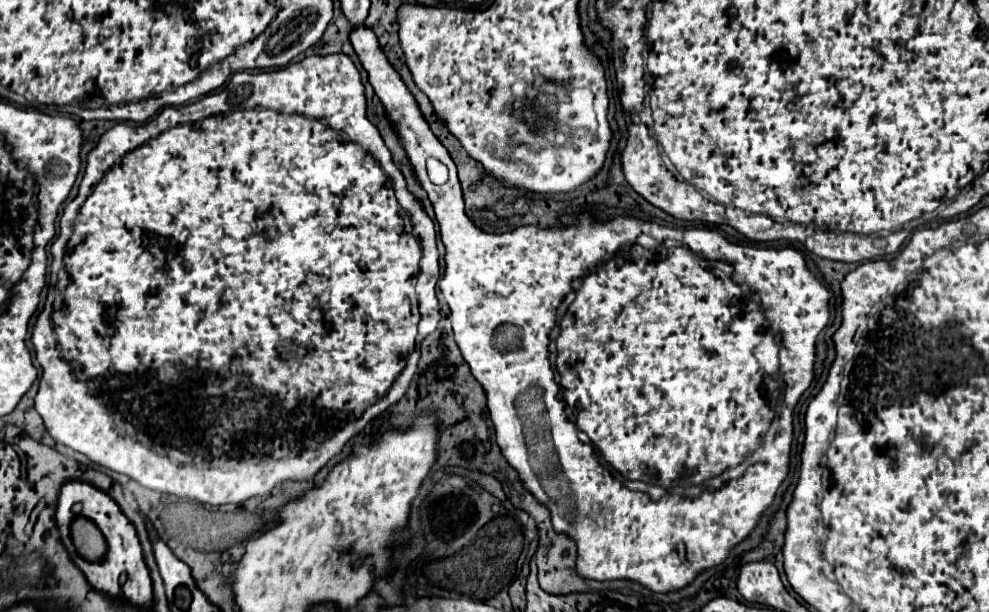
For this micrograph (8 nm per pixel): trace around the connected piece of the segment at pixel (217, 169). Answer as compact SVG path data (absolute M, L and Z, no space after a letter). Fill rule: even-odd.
M333 54L333 56L311 56L311 58L305 58L305 60L301 60L301 62L295 62L295 64L289 64L289 66L285 66L285 68L279 68L279 70L271 70L271 72L259 72L259 74L249 74L249 72L237 72L237 74L233 74L233 76L231 76L231 80L229 80L229 82L227 82L227 86L223 86L223 88L221 88L221 90L217 90L217 92L215 92L215 94L209 94L209 96L205 96L205 98L201 98L201 100L197 100L197 102L193 102L193 104L185 104L185 106L173 106L173 108L165 108L165 110L163 110L163 112L161 112L161 114L159 114L159 116L155 116L155 118L153 118L153 120L149 120L149 122L145 122L145 124L137 124L137 126L131 126L131 124L117 124L117 126L113 126L113 128L111 128L111 130L107 130L107 132L105 132L105 134L103 134L103 136L101 136L101 140L99 140L99 144L97 144L97 148L95 148L95 150L93 150L93 152L91 152L91 154L89 154L89 156L87 156L87 168L85 168L85 176L83 176L83 180L81 180L81 186L79 186L79 194L77 194L77 198L75 198L75 200L73 200L73 202L71 202L71 204L69 204L69 206L67 206L67 208L65 208L65 212L63 212L63 218L61 218L61 219L60 219L60 231L59 231L59 234L58 234L58 236L57 236L57 238L56 238L56 240L55 240L55 241L54 241L54 243L53 243L53 244L52 244L52 246L51 246L51 248L50 248L50 254L51 254L51 264L50 264L50 265L49 265L49 268L48 268L48 273L49 273L49 282L50 282L50 285L53 285L53 286L51 286L51 287L50 287L50 289L49 289L49 291L48 291L48 294L47 294L47 298L46 298L46 301L45 301L45 305L44 305L44 309L43 309L43 310L42 310L42 311L40 311L40 312L39 312L39 313L38 313L38 315L39 315L39 320L37 320L37 324L35 324L35 330L33 330L33 336L31 336L31 342L33 342L33 346L35 346L35 352L37 352L37 362L39 362L39 364L41 364L41 368L43 368L43 376L41 376L41 380L39 380L39 392L37 392L37 396L35 396L35 408L37 408L37 412L39 412L39 414L41 414L41 418L43 418L43 422L45 422L45 426L47 426L47 432L49 432L49 434L51 434L51 436L53 436L53 438L55 438L55 440L57 440L57 442L61 442L61 444L65 444L65 446L69 446L69 448L73 448L73 450L75 450L75 452L81 452L81 454L85 454L85 456L87 456L87 458L89 458L89 460L91 460L91 462L93 462L93 464L99 464L99 466L105 466L105 468L109 468L109 470L115 470L115 472L119 472L119 474L125 474L125 476L129 476L129 478L133 478L133 480L135 480L135 482L139 482L139 484L141 484L141 486L145 486L145 488L151 488L151 490L157 490L157 492L165 492L165 494L173 494L173 496L181 496L181 498L191 498L191 500L201 500L201 502L205 502L205 504L213 504L213 506L217 506L217 504L241 504L241 502L245 502L245 500L249 500L249 498L253 498L253 496L265 496L265 494L269 494L269 492L271 492L271 490L273 490L273 486L275 486L275 484L279 484L279 482L281 482L281 480L289 480L289 478L291 478L291 480L299 480L299 482L303 482L303 480L311 480L311 478L313 478L313 476L315 476L315 474L317 474L317 472L319 472L319 470L321 470L321 468L323 468L323 466L325 466L325 464L327 464L327 462L329 462L329 460L331 460L331 458L333 458L333 456L337 456L337 454L339 454L339 452L341 452L341 448L343 448L343 446L345 446L345 442L347 442L347 440L349 440L349 438L351 438L351 436L355 436L355 434L357 434L357 432L361 432L361 430L363 430L363 428L365 428L365 424L367 424L367 422L369 422L369 420L371 420L371 418L375 418L375 416L377 416L377 414L381 414L381 412L383 412L383 410L387 410L387 408L389 408L389 406L391 406L391 404L395 404L395 402L397 402L397 400L399 400L399 398L401 398L401 396L403 396L403 394L405 394L405 390L407 390L407 388L409 388L409 382L411 382L411 378L413 378L413 374L415 374L415 370L417 370L417 360L419 360L419 352L415 352L415 354L413 354L413 356L411 356L411 358L409 358L409 354L411 354L411 352L413 352L413 350L415 350L415 336L427 336L427 334L431 334L431 332L433 332L433 330L435 330L435 328L437 328L437 324L439 324L439 320L441 320L441 312L439 312L439 302L437 302L437 296L435 296L435 286L437 286L437 280L439 280L439 262L437 262L437 258L439 258L439 254L437 254L437 242L435 242L435 226L433 226L433 222L431 222L431 218L429 218L429 216L427 216L427 214L425 214L425 212L423 212L423 208L421 208L421 206L419 206L419 202L417 202L417 200L415 200L415 198L413 198L413 196L411 196L411 194L409 194L409 190L407 190L407 186L405 186L405 178L403 178L403 174L401 174L401 172L399 172L399 170L397 170L397 166L395 166L395 164L393 164L393 158L391 158L391 152L389 152L389 150L387 150L387 146L385 146L385 144L383 144L383 140L381 140L381 136L379 136L379 130L377 130L377 128L375 128L375 126L373 126L373 124L371 124L371 122L369 122L369 120L367 120L367 116L365 116L365 110L367 110L367 104L365 104L365 94L363 94L363 84L361 84L361 78L359 78L359 70L357 70L357 68L355 68L355 64L353 64L353 62L351 62L351 58L349 58L349 56L345 56L345 54ZM73 370L75 370L75 372L77 372L77 376L79 376L79 378L83 378L83 374L85 374L85 376L87 376L87 370L89 370L89 376L99 376L99 378L97 378L97 382L101 382L101 384L103 384L103 386L105 386L105 390L111 390L111 392L109 392L109 394L103 394L103 400L101 400L101 406L95 406L95 402L96 402L96 399L97 399L97 401L98 401L98 396L97 396L97 398L95 398L95 397L96 397L96 396L91 396L91 394L89 394L89 388L87 388L87 386L85 386L85 382L81 382L81 380L77 380L77 378L75 378L75 374L73 374ZM121 376L125 376L125 378L123 378L123 380L133 380L133 378L135 378L135 380L133 380L133 384L129 384L129 382L123 382L123 384L121 384L121 386L123 386L123 388L119 388L119 390L117 390L117 386L119 386L119 382L121 382ZM123 408L133 408L133 412L137 412L137 416L141 416L141 420L145 420L145 424L131 424L131 422L127 422L127 424L125 424L125 422L121 422L121 412L123 412ZM317 418L319 418L319 420L321 420L321 422L325 422L325 430L317 430ZM327 426L329 426L329 428L337 428L337 426L343 426L343 428L341 428L341 430L337 430L337 432L335 432L335 434L333 434L333 436L331 436L331 438L329 438L329 440L325 440L325 442L323 442L323 444L321 444L321 446L319 446L319 448L317 448L317 450L303 450L303 446L301 446L301 444L299 444L299 442L303 442L303 440L307 440L307 438L309 438L309 434L315 434L315 436L317 436L317 438L319 438L319 436L329 436L329 430L327 430Z

